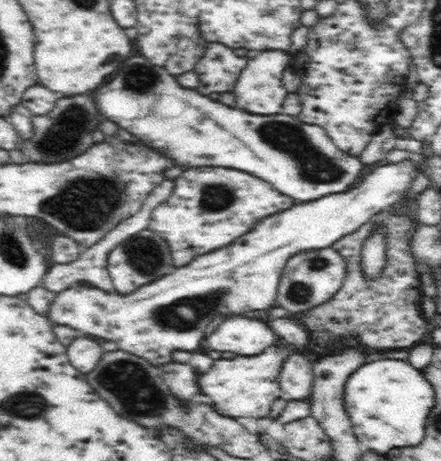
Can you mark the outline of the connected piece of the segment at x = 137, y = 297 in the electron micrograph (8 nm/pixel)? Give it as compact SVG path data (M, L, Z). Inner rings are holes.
M411 161L401 163L388 163L383 168L375 168L365 178L352 185L351 190L323 196L319 200L313 200L311 204L293 204L286 211L275 215L266 216L259 220L258 224L241 238L234 240L229 246L195 258L191 264L177 268L171 274L159 277L159 280L151 281L151 284L139 288L133 294L110 293L97 287L85 287L74 284L67 290L56 293L48 309L47 317L55 325L65 325L81 330L85 334L91 334L105 341L117 342L121 350L130 352L148 360L152 365L160 367L170 363L173 350L185 350L193 352L201 344L204 344L204 334L207 326L217 317L227 318L231 314L243 314L251 310L267 310L269 306L275 306L277 289L280 277L284 271L284 265L295 256L296 253L332 247L335 242L344 236L357 232L363 224L367 224L380 212L392 209L395 202L401 198L401 194L409 188L415 166Z

